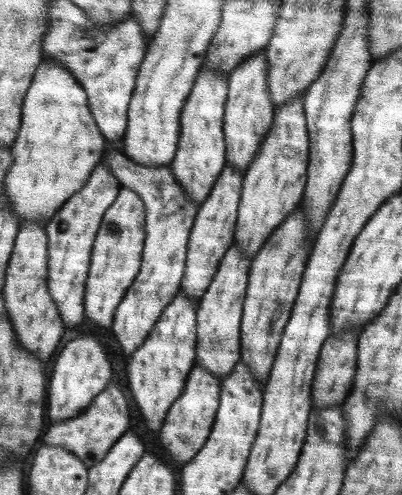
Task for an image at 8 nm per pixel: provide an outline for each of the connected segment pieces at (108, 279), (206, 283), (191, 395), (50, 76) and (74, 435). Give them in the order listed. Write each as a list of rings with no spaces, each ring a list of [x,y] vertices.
[[[122,187],[118,198],[104,213],[98,229],[91,255],[90,275],[87,279],[86,313],[88,320],[92,320],[96,326],[100,324],[110,328],[110,332],[116,309],[140,272],[145,240],[145,218],[144,201],[136,191]]]
[[[225,166],[215,186],[212,187],[211,194],[199,205],[199,214],[195,219],[195,226],[191,229],[191,241],[187,248],[186,271],[184,272],[182,287],[190,299],[196,303],[200,302],[211,286],[212,279],[215,278],[216,271],[219,270],[220,262],[227,254],[235,241],[236,224],[239,216],[239,203],[242,199],[242,183],[244,181],[243,172],[233,166]]]
[[[196,364],[192,367],[188,379],[186,380],[184,391],[182,394],[172,403],[166,418],[164,419],[163,426],[160,430],[160,444],[164,446],[164,452],[168,455],[168,459],[172,458],[172,463],[177,466],[184,466],[190,459],[194,459],[199,450],[210,438],[212,428],[215,424],[215,419],[218,418],[219,403],[222,401],[222,383],[219,378],[214,376],[214,373],[208,371],[202,365]]]
[[[43,59],[23,101],[22,128],[10,150],[15,162],[4,180],[4,193],[8,195],[8,205],[18,215],[18,224],[22,226],[24,221],[36,221],[46,226],[56,211],[86,185],[91,173],[101,163],[107,147],[108,141],[95,123],[83,85],[60,61]]]
[[[124,376],[111,378],[111,385],[95,396],[94,402],[80,415],[52,423],[44,434],[46,445],[58,446],[72,451],[88,468],[98,464],[123,435],[132,428],[132,402],[128,388],[124,388]]]

